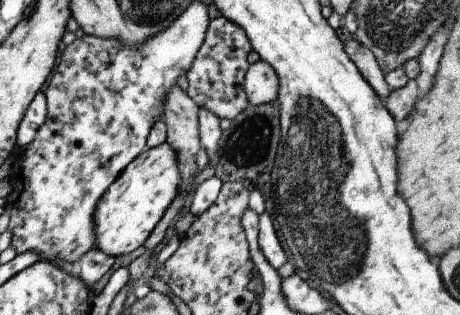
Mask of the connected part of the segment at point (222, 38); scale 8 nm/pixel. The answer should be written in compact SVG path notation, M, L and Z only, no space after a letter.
M223 17L210 20L204 39L202 40L202 45L185 74L186 80L188 81L185 94L198 108L206 108L206 110L212 112L216 118L228 119L229 121L233 120L247 106L245 94L242 90L242 80L244 79L246 70L249 68L246 57L250 52L250 42L248 42L244 30L242 30L240 26L232 24L230 20L226 20L226 18Z

